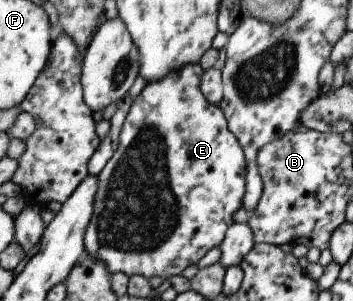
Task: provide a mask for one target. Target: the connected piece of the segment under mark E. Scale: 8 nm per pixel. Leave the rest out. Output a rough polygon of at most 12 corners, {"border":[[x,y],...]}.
{"border":[[188,63],[133,100],[85,252],[172,278],[219,246],[246,159]]}

